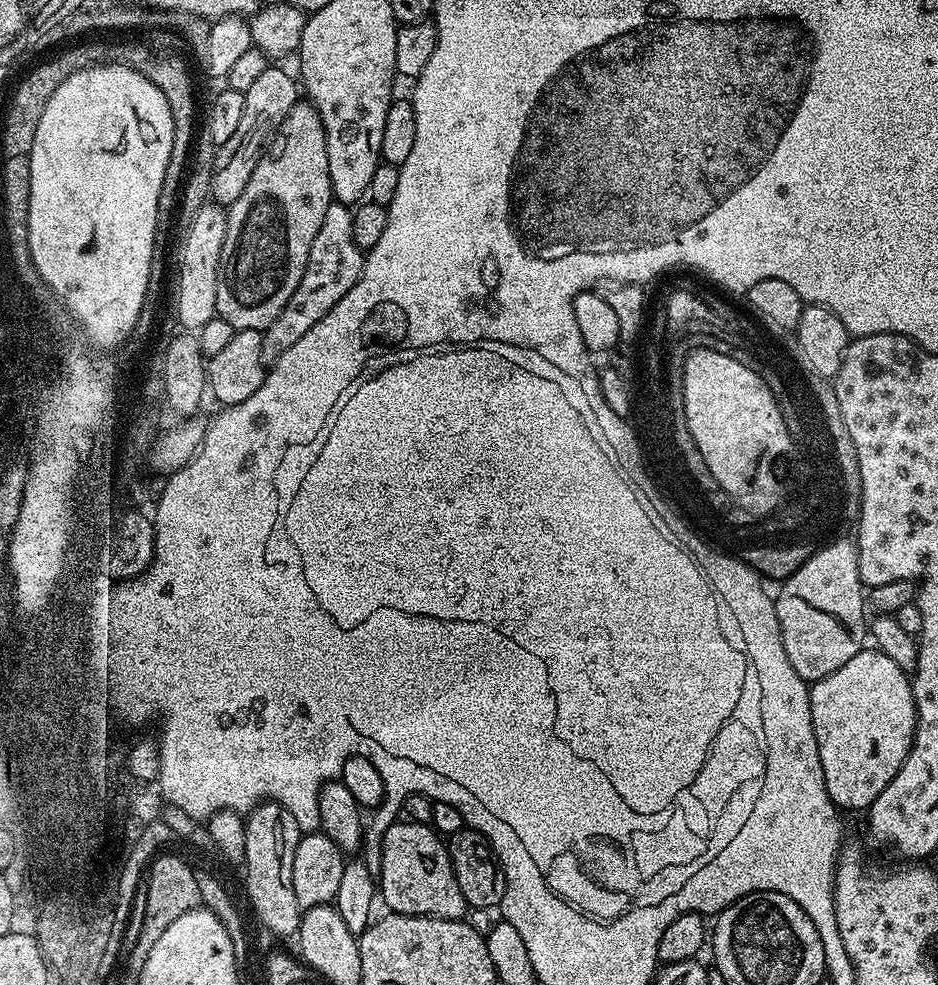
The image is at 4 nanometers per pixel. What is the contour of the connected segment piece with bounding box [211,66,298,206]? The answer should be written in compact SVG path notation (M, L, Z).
M269 66L262 70L261 76L251 84L250 90L243 92L242 119L238 121L234 135L215 149L211 196L215 203L221 206L230 205L238 198L238 194L242 194L242 190L246 190L246 182L250 182L250 174L254 174L254 166L259 162L270 137L279 129L284 116L298 102L298 84L294 76L293 80L291 74L283 72L280 66Z

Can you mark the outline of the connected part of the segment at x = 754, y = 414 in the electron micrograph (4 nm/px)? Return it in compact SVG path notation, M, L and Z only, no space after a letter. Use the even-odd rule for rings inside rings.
M703 346L703 347L695 347L690 352L688 352L687 356L684 357L684 408L685 408L685 421L688 423L688 428L690 430L690 434L694 438L694 442L698 446L698 450L702 454L703 457L708 457L708 465L711 466L716 471L716 477L720 479L720 481L725 484L725 487L732 488L734 494L738 494L739 492L747 493L749 491L748 487L752 484L752 479L756 476L756 471L760 468L760 463L763 462L764 459L767 458L775 458L779 452L786 452L788 451L788 435L785 434L782 429L784 429L784 424L780 423L780 415L782 415L782 410L778 410L776 408L776 404L772 405L772 395L768 393L768 390L770 389L769 386L767 386L766 382L760 380L760 376L754 372L751 368L749 368L749 365L743 364L740 361L736 361L733 357L728 356L724 352L717 351L715 347L712 346Z

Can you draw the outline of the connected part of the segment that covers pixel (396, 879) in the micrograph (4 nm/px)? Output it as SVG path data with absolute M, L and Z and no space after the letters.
M407 818L392 822L384 832L384 841L380 844L378 896L382 904L384 900L389 913L407 916L463 920L469 911L454 878L447 843L435 828L427 824L414 824Z

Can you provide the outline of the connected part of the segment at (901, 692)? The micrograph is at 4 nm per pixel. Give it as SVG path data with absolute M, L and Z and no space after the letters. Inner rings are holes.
M868 646L846 666L834 670L826 678L815 681L808 693L810 718L814 726L814 738L818 742L818 758L822 758L822 774L826 778L826 790L837 809L860 808L866 810L886 790L890 778L898 774L906 754L910 754L912 739L916 733L916 707L912 697L912 682L909 673L904 672L886 654Z

